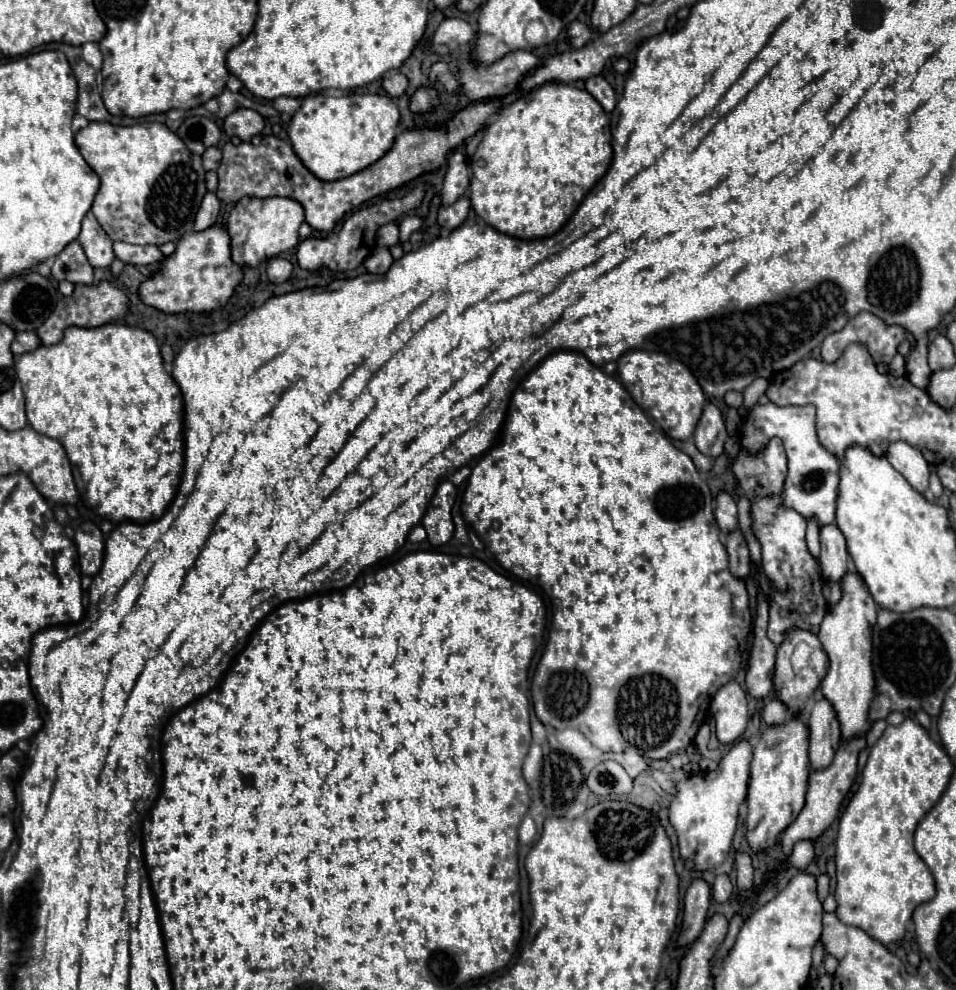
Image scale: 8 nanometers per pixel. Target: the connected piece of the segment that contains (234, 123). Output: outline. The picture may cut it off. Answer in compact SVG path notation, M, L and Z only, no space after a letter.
M237 109L223 121L223 131L229 137L239 137L241 141L249 141L251 137L263 131L263 117L253 109Z

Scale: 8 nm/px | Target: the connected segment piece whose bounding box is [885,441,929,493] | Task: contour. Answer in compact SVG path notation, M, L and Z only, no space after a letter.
M895 441L889 445L885 457L889 463L911 483L911 487L919 493L927 493L929 489L929 465L919 449L903 441Z

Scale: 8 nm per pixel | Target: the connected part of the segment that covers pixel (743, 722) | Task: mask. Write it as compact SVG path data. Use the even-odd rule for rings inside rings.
M735 681L723 685L711 701L711 711L717 723L715 733L717 733L719 743L733 745L735 741L739 741L749 721L745 691Z

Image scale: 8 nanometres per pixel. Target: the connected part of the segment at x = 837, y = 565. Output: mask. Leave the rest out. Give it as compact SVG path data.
M837 525L821 527L821 557L819 567L821 575L827 581L841 581L849 573L849 559L847 559L845 537L837 529Z

